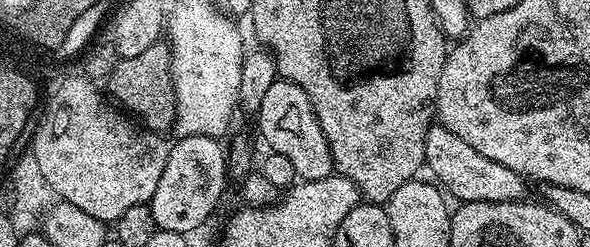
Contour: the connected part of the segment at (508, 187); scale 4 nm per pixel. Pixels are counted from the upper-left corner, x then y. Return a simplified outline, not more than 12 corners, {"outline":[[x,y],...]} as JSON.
{"outline":[[441,123],[425,166],[456,201],[509,203],[526,179],[482,156]]}

